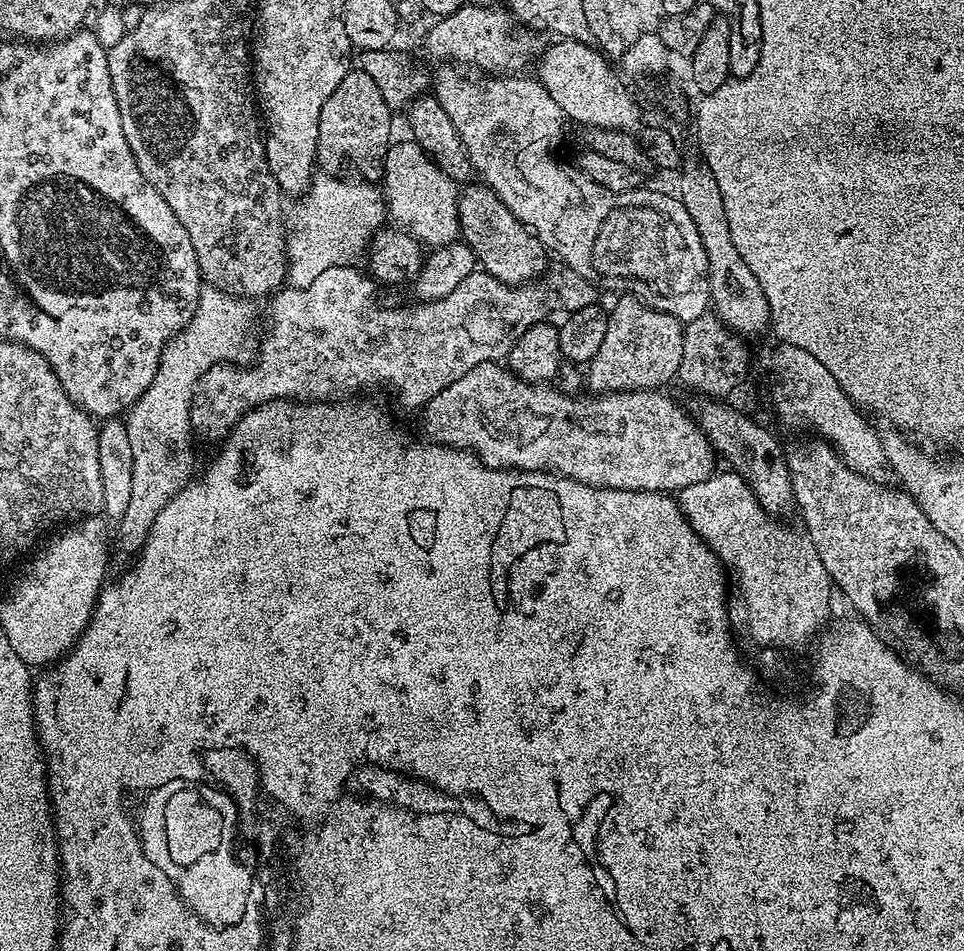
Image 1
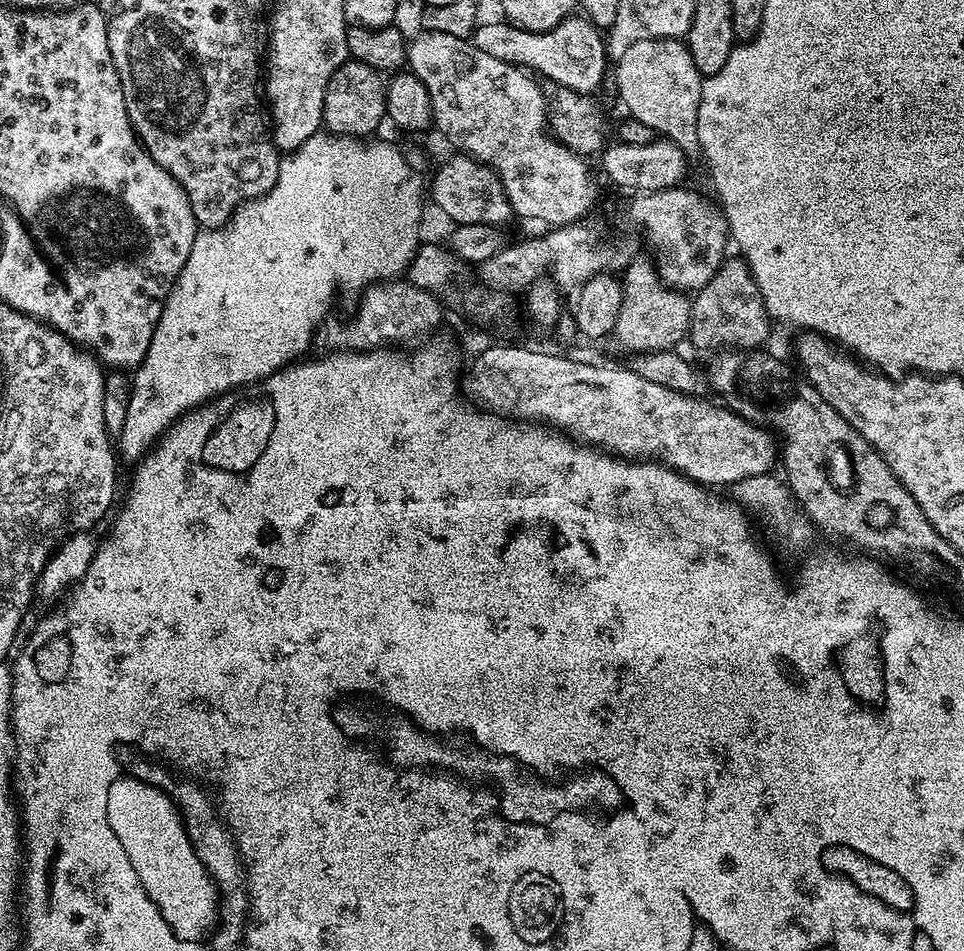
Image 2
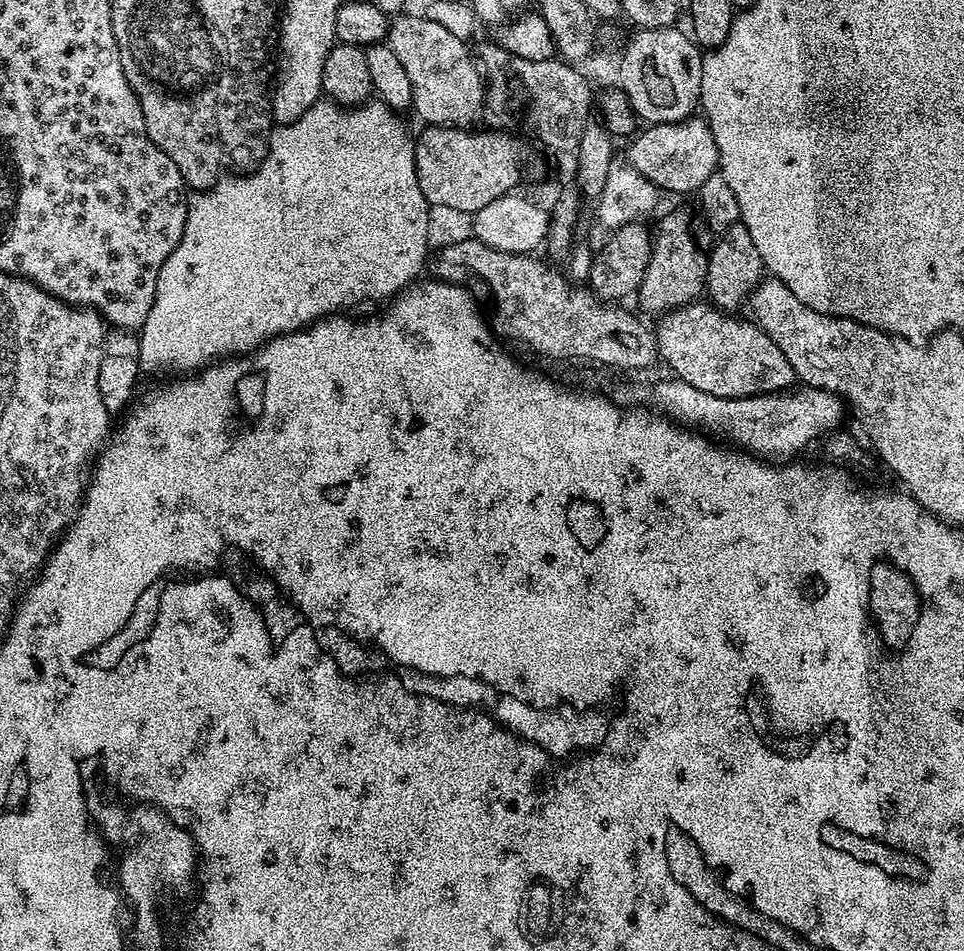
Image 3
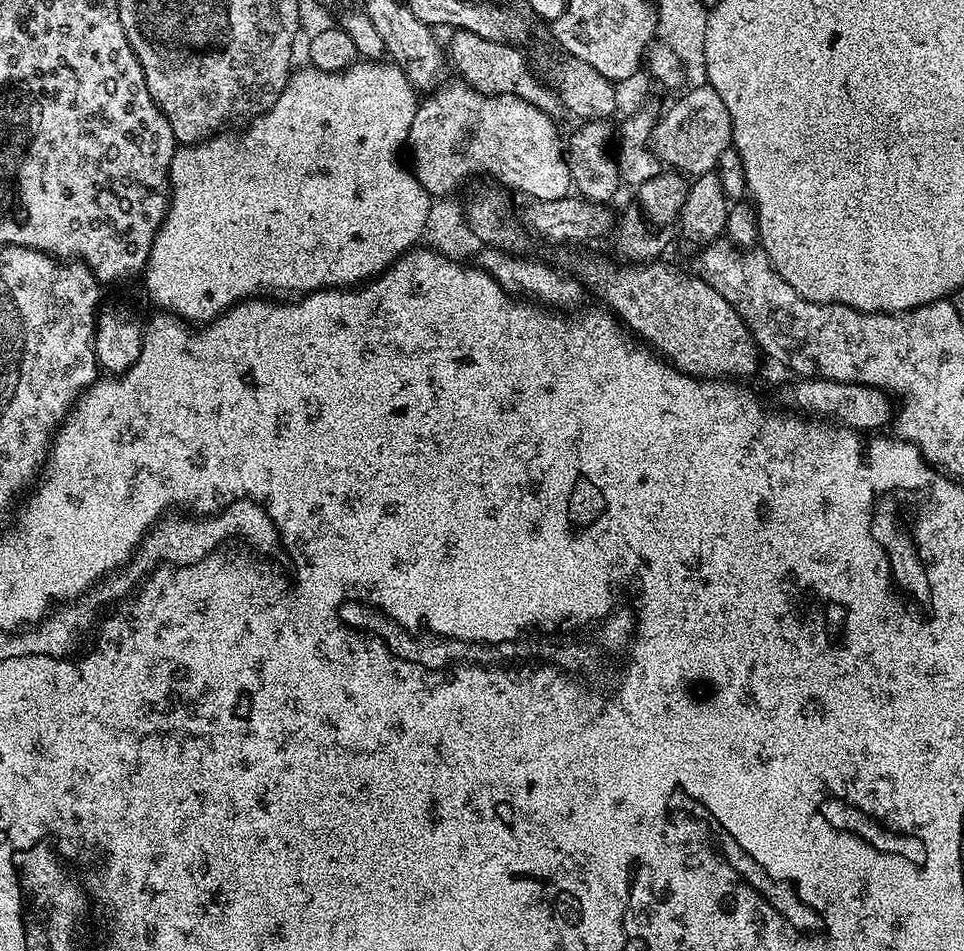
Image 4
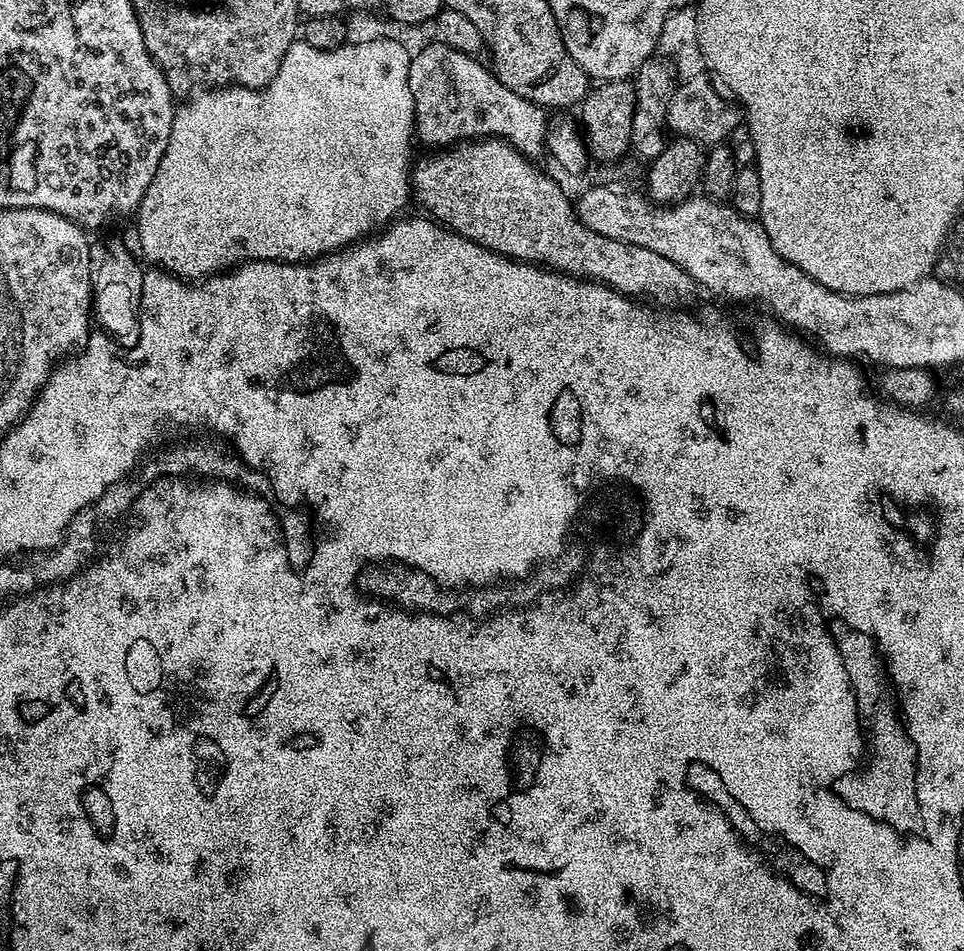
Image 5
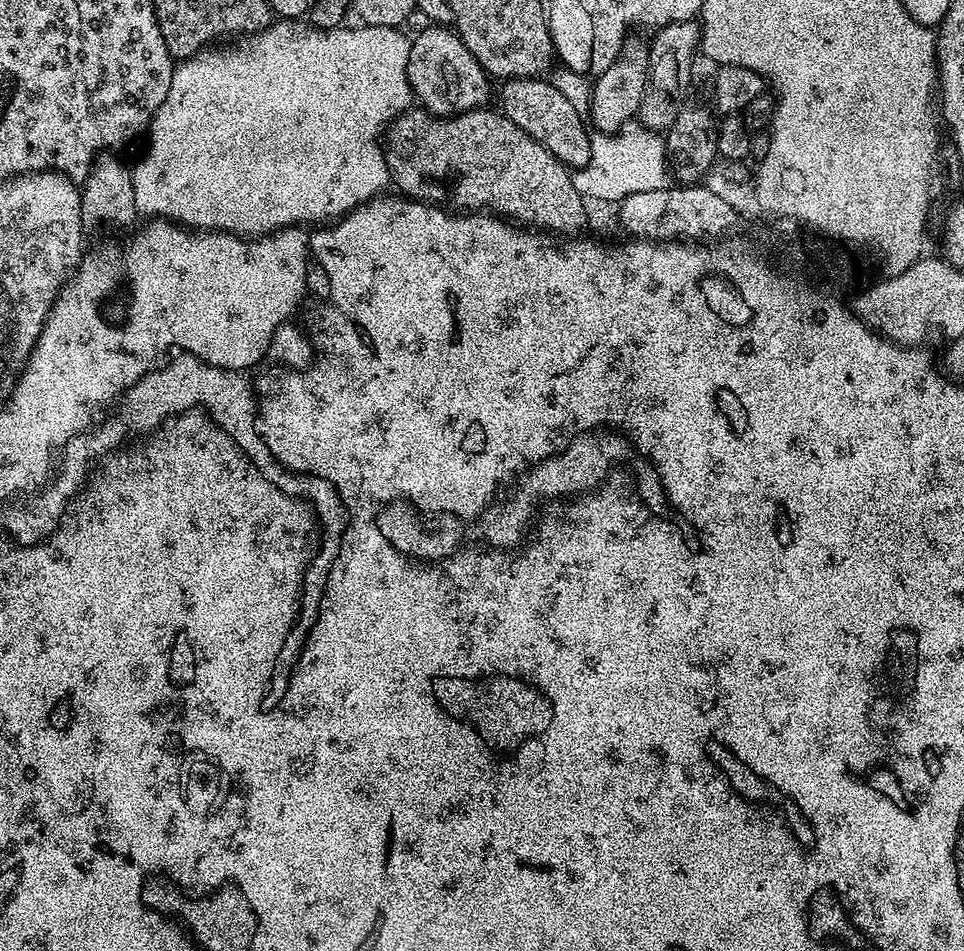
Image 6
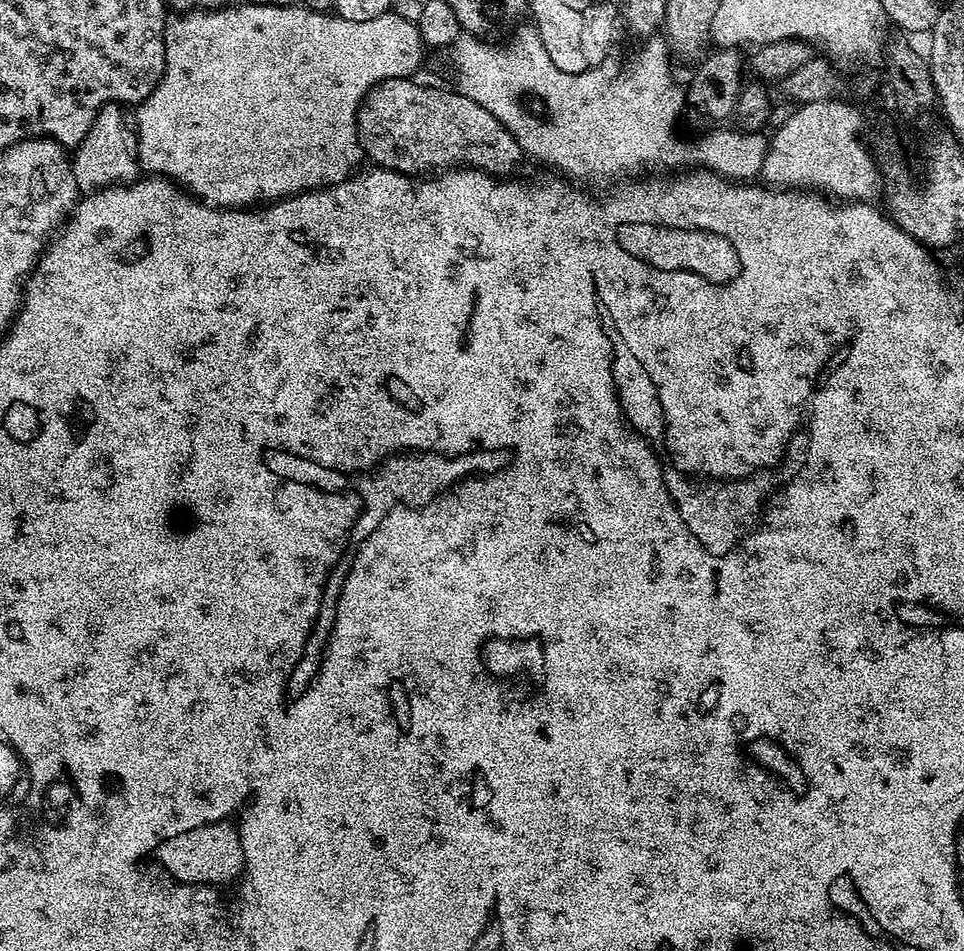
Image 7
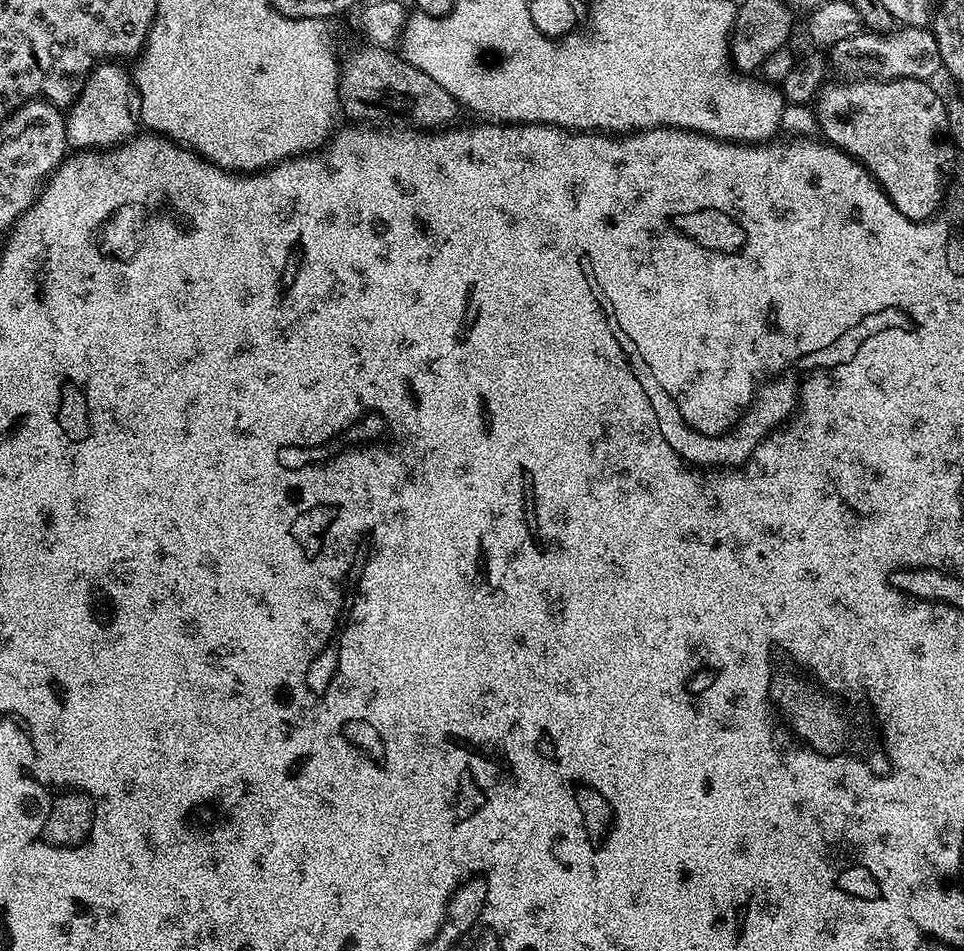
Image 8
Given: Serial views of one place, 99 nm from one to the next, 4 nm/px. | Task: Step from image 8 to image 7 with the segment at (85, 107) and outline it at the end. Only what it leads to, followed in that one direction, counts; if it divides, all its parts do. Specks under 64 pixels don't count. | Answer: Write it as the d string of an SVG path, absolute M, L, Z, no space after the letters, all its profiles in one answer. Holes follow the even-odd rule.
M106 104L94 118L86 138L76 145L71 153L72 173L76 179L77 189L92 190L97 186L112 186L117 182L131 182L141 175L140 159L138 158L138 138L135 127L124 117L125 109L119 104Z

